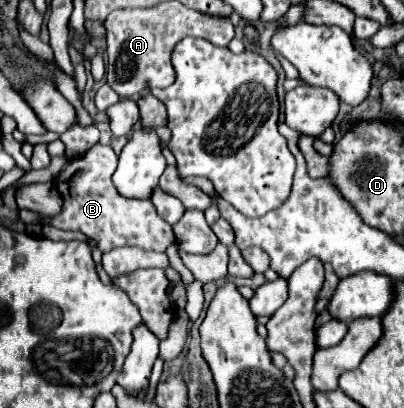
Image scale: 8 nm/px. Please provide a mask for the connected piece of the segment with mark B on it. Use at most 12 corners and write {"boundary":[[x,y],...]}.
{"boundary":[[94,145],[56,177],[62,211],[24,225],[82,231],[102,253],[176,243],[152,201],[126,199],[118,157]]}

